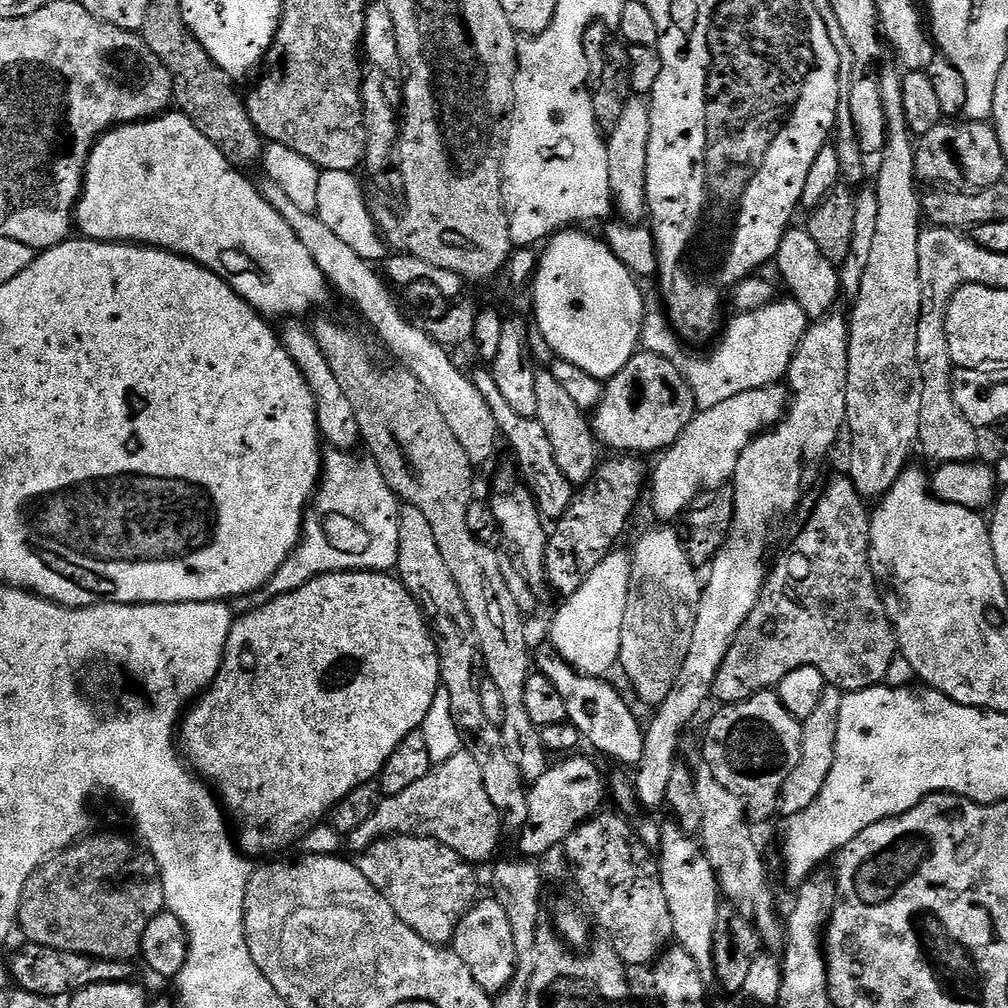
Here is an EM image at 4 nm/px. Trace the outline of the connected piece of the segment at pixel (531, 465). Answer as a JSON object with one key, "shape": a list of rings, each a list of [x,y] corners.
{"shape":[[[487,367],[471,369],[470,375],[482,398],[486,398],[486,406],[490,406],[490,414],[500,427],[503,443],[512,447],[512,452],[516,455],[515,467],[518,469],[519,479],[536,500],[541,516],[548,522],[560,520],[562,514],[566,514],[566,510],[572,505],[574,486],[566,478],[566,474],[558,470],[558,462],[554,462],[554,449],[550,447],[550,437],[546,435],[546,430],[542,430],[542,422],[534,418],[522,418],[522,414],[517,414],[506,402],[506,397],[499,392],[498,382],[494,382]]]}

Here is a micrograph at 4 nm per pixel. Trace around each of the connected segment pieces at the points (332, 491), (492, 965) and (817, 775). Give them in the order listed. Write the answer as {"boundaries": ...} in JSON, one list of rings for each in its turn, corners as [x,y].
{"boundaries":[[[[325,447],[322,452],[322,471],[320,483],[314,499],[304,514],[304,527],[300,533],[300,543],[286,562],[262,585],[257,592],[249,596],[237,596],[230,607],[237,617],[245,616],[256,608],[261,608],[274,597],[298,590],[315,576],[324,576],[327,572],[388,572],[398,565],[398,518],[401,501],[386,482],[382,470],[371,458],[359,460],[352,452],[342,452],[338,448]]],[[[495,898],[477,899],[456,927],[456,936],[452,939],[451,947],[458,954],[458,958],[466,962],[470,974],[474,974],[474,982],[478,982],[484,992],[498,994],[514,978],[514,934],[510,930],[510,918],[506,918],[506,910],[502,910]]],[[[831,686],[825,687],[822,699],[818,702],[818,707],[814,709],[814,714],[810,718],[802,721],[802,758],[798,766],[782,782],[780,791],[780,807],[778,809],[781,817],[787,818],[794,814],[802,814],[822,794],[822,786],[826,786],[826,778],[830,778],[830,770],[834,766],[834,754],[836,753],[836,743],[838,742],[838,714],[842,710],[842,693],[840,689]]]]}

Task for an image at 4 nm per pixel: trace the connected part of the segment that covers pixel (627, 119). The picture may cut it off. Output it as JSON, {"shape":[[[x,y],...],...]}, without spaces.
{"shape":[[[631,97],[615,126],[609,131],[607,158],[610,167],[610,190],[614,212],[623,223],[639,224],[648,216],[646,194],[646,162],[649,160],[649,103],[641,97]]]}

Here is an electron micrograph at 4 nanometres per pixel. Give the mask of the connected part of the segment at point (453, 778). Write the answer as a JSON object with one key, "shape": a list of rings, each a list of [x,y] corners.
{"shape":[[[463,750],[454,754],[454,758],[446,758],[446,762],[435,765],[414,786],[402,790],[402,794],[384,796],[380,805],[358,826],[358,830],[347,833],[346,844],[353,848],[356,854],[364,852],[376,840],[384,840],[387,836],[429,836],[440,844],[450,846],[461,858],[480,866],[483,860],[488,860],[500,848],[500,832],[502,825],[498,818],[498,810],[494,810],[494,802],[486,794],[486,786],[482,786],[482,770],[470,753]]]}

